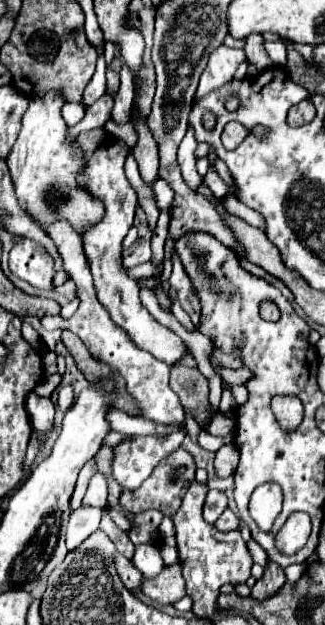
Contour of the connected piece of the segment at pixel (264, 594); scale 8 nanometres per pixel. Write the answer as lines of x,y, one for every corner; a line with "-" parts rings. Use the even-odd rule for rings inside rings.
269,560
265,566
265,574
251,588
251,596
253,598
269,598
269,594
275,594
283,584
285,584
283,568

